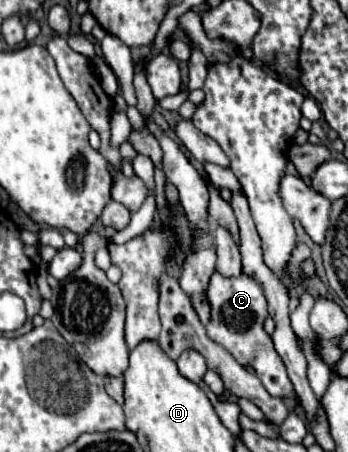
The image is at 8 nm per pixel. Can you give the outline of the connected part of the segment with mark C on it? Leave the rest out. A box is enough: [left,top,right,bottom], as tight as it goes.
[206,270,294,400]

